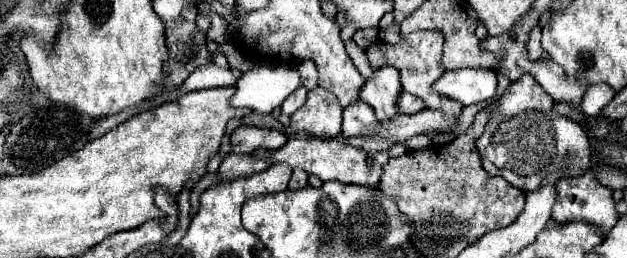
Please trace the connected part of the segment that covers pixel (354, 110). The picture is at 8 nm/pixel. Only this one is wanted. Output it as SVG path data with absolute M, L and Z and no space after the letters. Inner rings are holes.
M358 99L354 105L348 105L348 109L344 109L342 135L344 137L362 135L362 133L374 129L376 123L378 123L378 119L376 119L374 111L370 109L370 105Z

